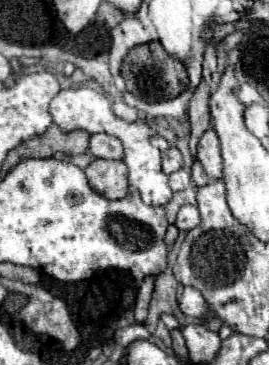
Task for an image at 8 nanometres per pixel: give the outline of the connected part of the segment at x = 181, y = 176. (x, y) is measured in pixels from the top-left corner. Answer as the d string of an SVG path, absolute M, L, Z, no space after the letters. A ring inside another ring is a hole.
M176 170L176 172L170 174L170 188L172 188L174 192L184 190L188 184L190 184L190 172L186 172L186 170Z

